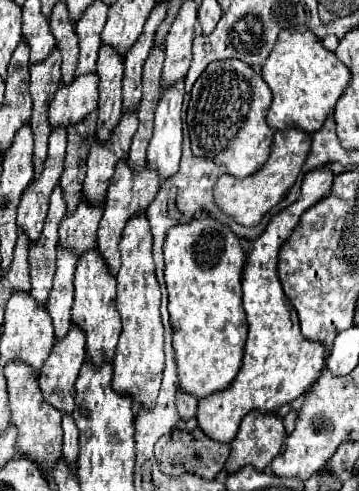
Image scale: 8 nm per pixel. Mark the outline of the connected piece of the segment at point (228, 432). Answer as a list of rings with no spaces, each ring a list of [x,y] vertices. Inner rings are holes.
[[[319,167],[319,169],[309,171],[303,177],[301,197],[287,209],[279,211],[269,221],[263,235],[257,237],[249,247],[241,282],[242,306],[247,315],[247,325],[249,325],[243,365],[235,381],[231,383],[231,387],[199,399],[199,411],[197,411],[199,427],[213,441],[229,443],[237,435],[239,423],[249,411],[253,409],[277,411],[281,405],[307,393],[325,367],[327,353],[325,353],[323,343],[311,341],[301,335],[297,313],[291,301],[283,293],[283,287],[277,277],[277,255],[279,255],[279,247],[293,233],[299,217],[313,203],[327,197],[331,191],[331,185],[333,185],[333,173],[329,167]]]

